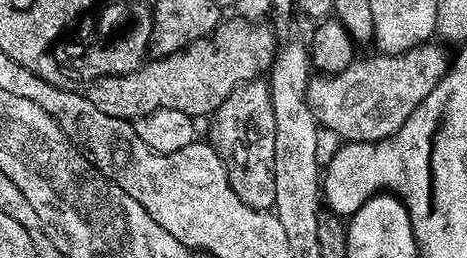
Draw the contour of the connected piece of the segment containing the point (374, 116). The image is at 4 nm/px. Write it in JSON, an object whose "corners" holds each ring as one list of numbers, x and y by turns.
{"corners":[[427,44,419,46,418,49,408,52,407,54,384,54,381,56,373,56,367,62,362,60,355,60,351,66,344,72,333,76,314,76,311,77,310,87,308,88,308,104,312,108,314,118,317,120,319,127,324,130,331,130,336,132,336,136,342,139,343,143,349,144,351,142,383,142,392,138,396,132,400,132,400,128,404,128,404,124,408,124,408,120,416,112,416,108,420,108,420,104,424,100,428,100,428,96,432,96,432,92,436,92,436,88,440,84,440,80,445,76,448,69,448,58,446,62,445,54,434,45]]}

